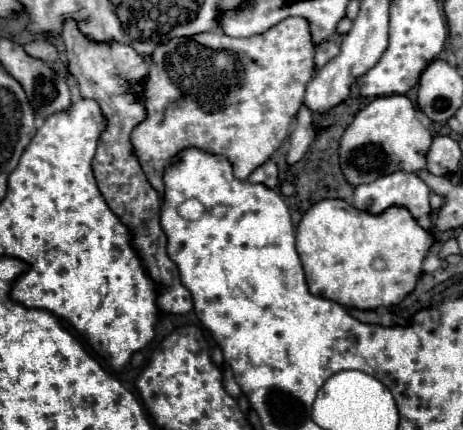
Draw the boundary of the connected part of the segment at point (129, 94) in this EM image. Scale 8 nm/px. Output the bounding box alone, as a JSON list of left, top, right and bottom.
[62,18,192,314]

